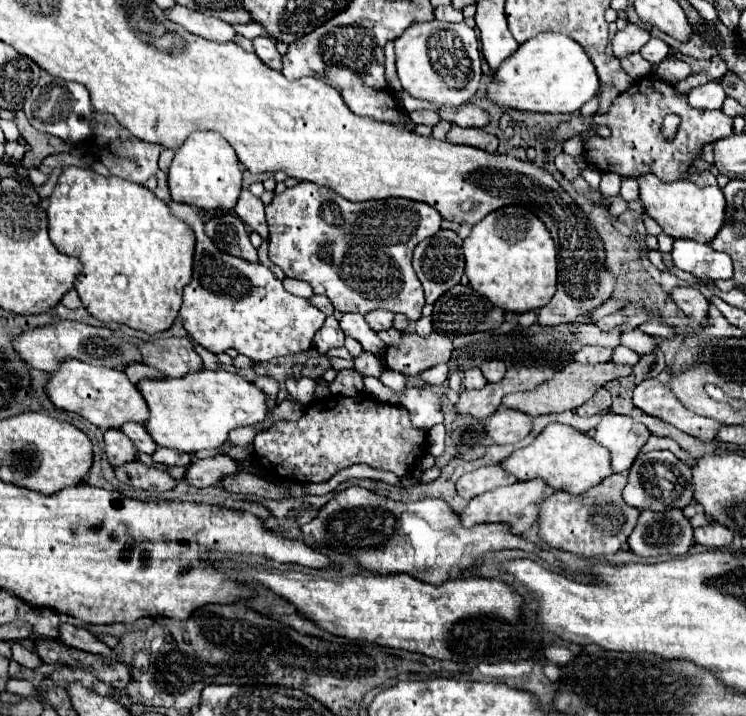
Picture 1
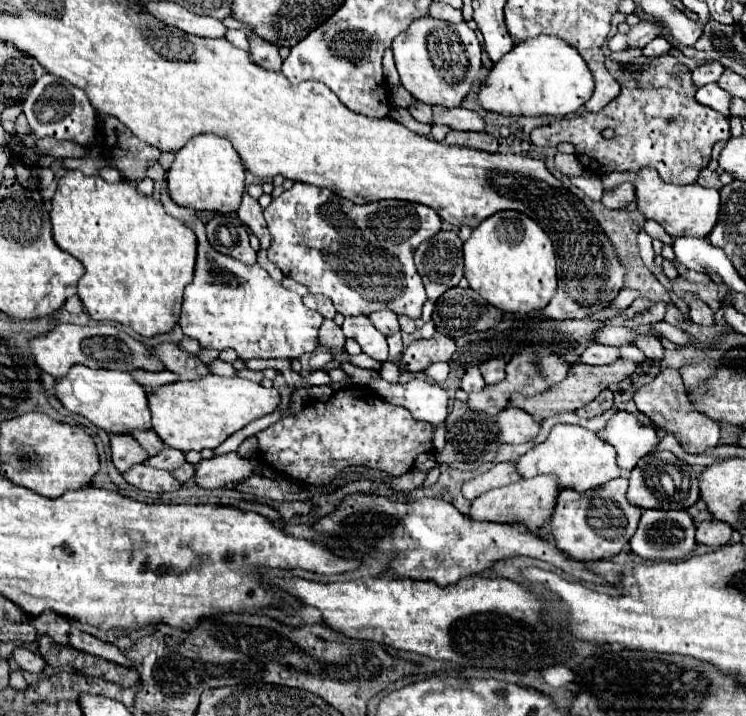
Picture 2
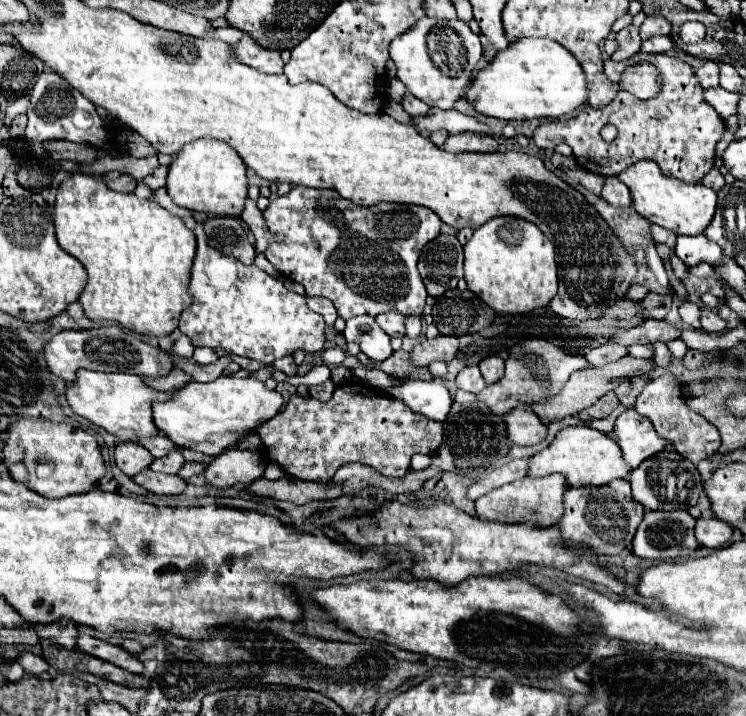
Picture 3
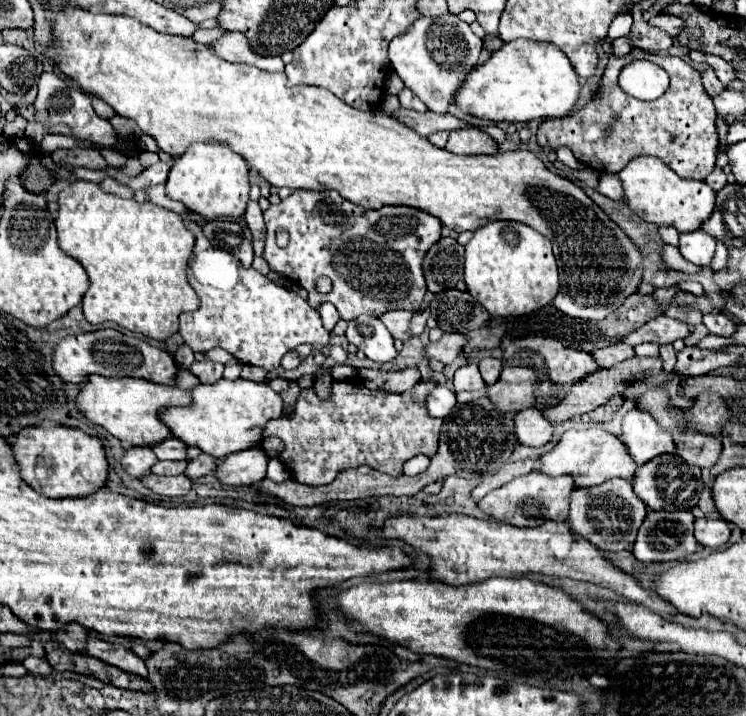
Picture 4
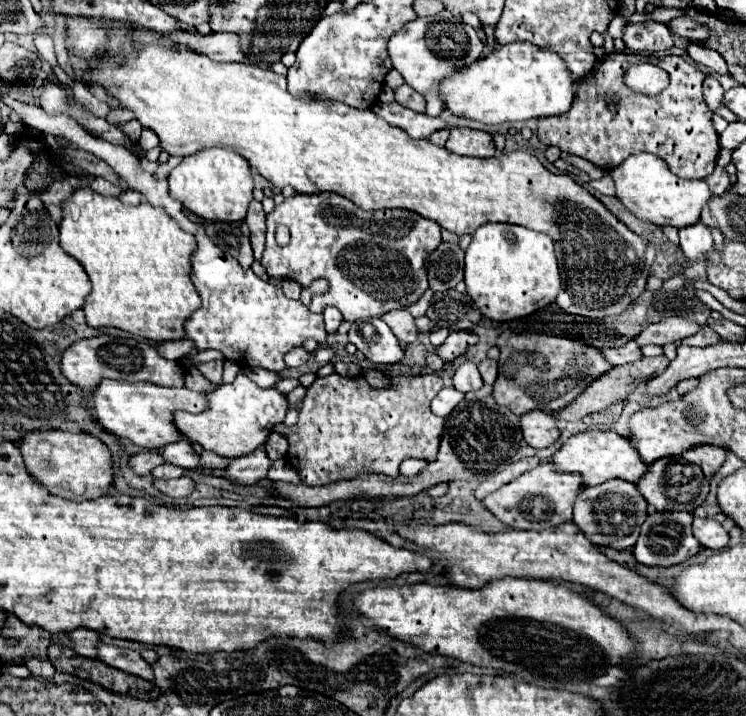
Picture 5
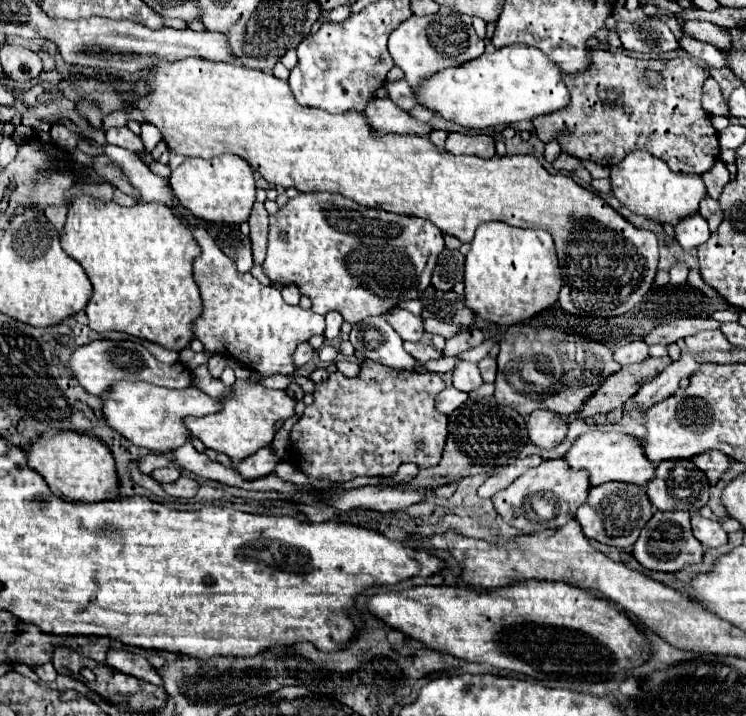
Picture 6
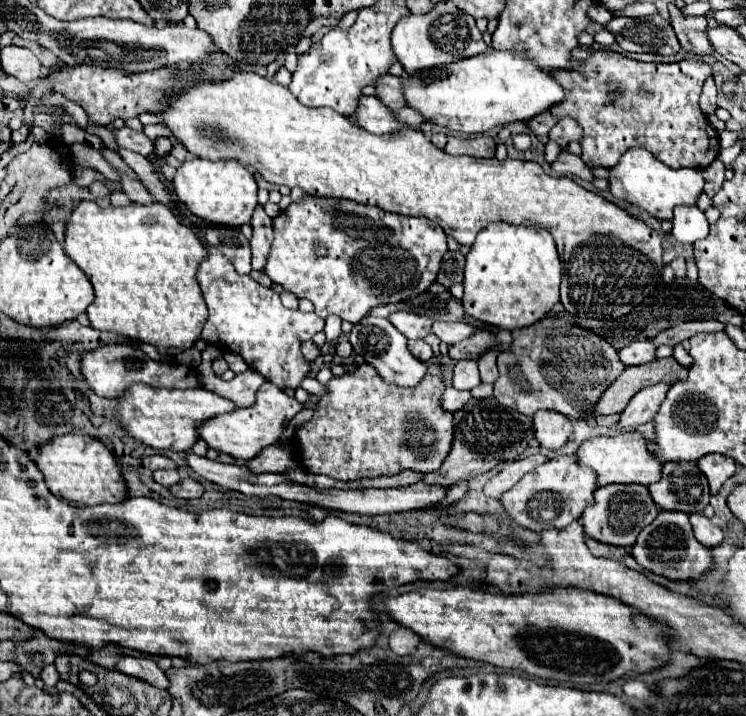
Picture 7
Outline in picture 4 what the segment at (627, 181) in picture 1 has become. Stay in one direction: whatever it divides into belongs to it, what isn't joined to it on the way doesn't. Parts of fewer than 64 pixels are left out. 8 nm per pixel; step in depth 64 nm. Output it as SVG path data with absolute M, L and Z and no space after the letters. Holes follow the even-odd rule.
M600 174L600 180L598 180L598 192L602 192L604 196L612 198L612 200L622 200L624 198L624 192L622 192L622 184L618 180L616 174Z

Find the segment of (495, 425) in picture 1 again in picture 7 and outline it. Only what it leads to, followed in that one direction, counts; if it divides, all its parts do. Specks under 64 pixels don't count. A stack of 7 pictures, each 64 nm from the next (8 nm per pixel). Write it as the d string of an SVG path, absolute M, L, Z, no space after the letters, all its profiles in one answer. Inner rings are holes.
M540 410L534 414L534 430L536 440L542 448L558 450L562 448L570 434L574 432L574 422L568 420L564 414L552 412L552 410Z

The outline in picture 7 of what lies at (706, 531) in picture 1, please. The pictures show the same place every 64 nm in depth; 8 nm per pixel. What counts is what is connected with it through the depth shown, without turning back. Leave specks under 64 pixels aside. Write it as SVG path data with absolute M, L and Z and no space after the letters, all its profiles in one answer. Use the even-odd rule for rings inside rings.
M690 514L690 524L692 524L692 530L694 530L696 540L700 544L708 546L708 548L718 546L722 542L722 538L724 538L722 528L714 520L706 518L704 514Z

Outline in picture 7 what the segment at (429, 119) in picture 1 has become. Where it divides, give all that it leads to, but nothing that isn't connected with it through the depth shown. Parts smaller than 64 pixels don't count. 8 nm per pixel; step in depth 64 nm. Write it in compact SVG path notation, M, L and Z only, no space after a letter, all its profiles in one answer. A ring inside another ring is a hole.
M384 74L378 82L376 82L376 98L380 102L384 102L388 108L392 110L400 110L406 106L404 98L402 98L402 84L400 78L392 76L392 74Z

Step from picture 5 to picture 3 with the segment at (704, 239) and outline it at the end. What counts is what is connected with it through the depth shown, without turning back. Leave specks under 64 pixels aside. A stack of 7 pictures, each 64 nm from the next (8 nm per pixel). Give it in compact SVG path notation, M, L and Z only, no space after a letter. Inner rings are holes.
M704 234L700 236L678 236L676 244L676 256L686 264L686 266L696 266L700 262L706 264L718 264L722 248L708 240Z

